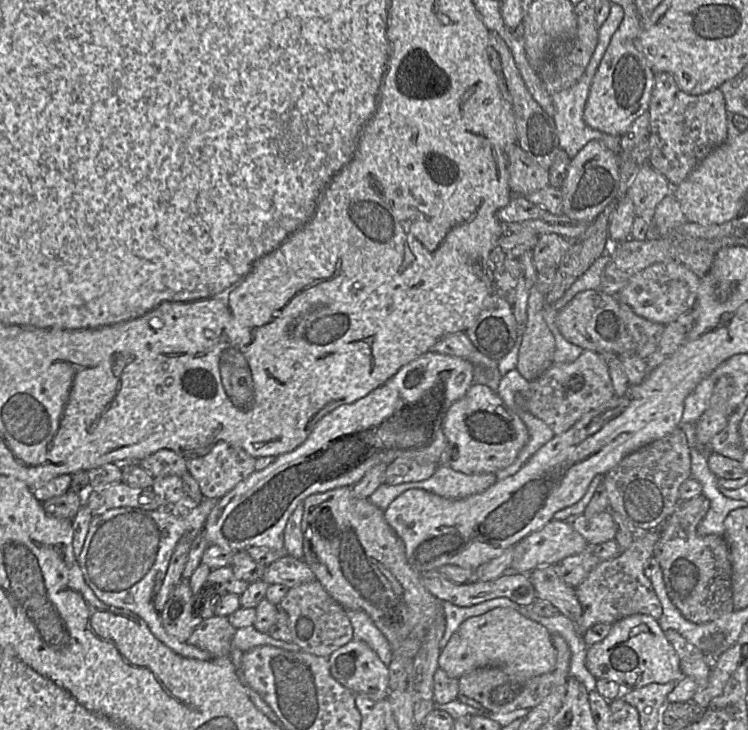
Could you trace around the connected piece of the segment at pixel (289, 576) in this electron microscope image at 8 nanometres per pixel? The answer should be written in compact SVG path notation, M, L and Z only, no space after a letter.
M288 555L268 565L260 581L269 585L281 584L291 588L316 581L316 577L304 561Z

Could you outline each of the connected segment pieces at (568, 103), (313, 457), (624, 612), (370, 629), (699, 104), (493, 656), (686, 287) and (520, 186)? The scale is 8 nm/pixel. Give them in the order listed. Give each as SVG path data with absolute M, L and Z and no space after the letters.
M611 4L609 16L598 29L597 44L589 60L589 63L580 79L570 88L562 90L551 96L546 90L543 81L534 70L529 71L529 76L523 76L523 81L532 97L541 106L541 108L553 118L559 139L560 149L564 150L571 159L575 157L578 152L591 140L598 140L602 142L610 151L614 152L615 154L619 155L622 152L620 146L620 137L617 135L610 135L589 127L583 120L583 111L588 99L593 77L610 43L611 37L619 27L623 16L623 8L618 4Z
M433 351L404 365L365 397L329 412L301 445L277 456L266 468L254 471L247 479L218 498L199 530L199 535L209 546L233 551L245 551L251 547L281 549L284 547L284 530L289 518L310 495L344 486L352 487L373 467L383 463L389 465L397 459L440 465L447 445L442 430L444 416L450 406L461 399L473 385L473 371L471 362Z
M659 529L648 530L638 534L632 544L618 557L611 560L601 560L586 579L575 587L577 597L583 607L582 616L576 622L577 632L581 636L595 624L613 624L622 618L634 614L647 614L657 620L661 617L663 611L661 601L653 588L650 578L644 572L646 562L654 556L654 548L659 538Z
M350 611L348 615L353 627L353 638L367 643L385 664L389 664L392 658L390 645L370 617L363 611Z
M655 72L655 85L647 113L650 125L648 134L649 165L665 176L673 187L683 182L702 160L728 139L729 115L724 95L719 88L704 94L691 95L682 91L670 74Z
M495 608L482 615L468 618L452 634L441 649L438 667L457 680L481 667L495 666L514 676L539 676L551 672L557 653L551 632L511 608Z
M678 261L655 263L635 275L617 296L637 315L664 326L691 311L698 298L701 278Z
M515 142L509 152L509 185L515 196L528 196L549 185L549 173L533 161Z

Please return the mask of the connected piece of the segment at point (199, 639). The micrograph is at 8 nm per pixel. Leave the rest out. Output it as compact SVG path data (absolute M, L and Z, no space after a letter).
M213 616L202 620L186 642L209 652L212 659L224 658L228 657L235 631L227 616Z

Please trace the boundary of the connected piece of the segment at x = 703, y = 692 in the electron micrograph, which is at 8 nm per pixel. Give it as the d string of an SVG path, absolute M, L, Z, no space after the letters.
M670 629L665 632L665 635L679 657L682 674L693 679L697 684L697 691L691 701L698 707L707 709L709 705L707 686L711 672L711 658L689 643L677 631Z

